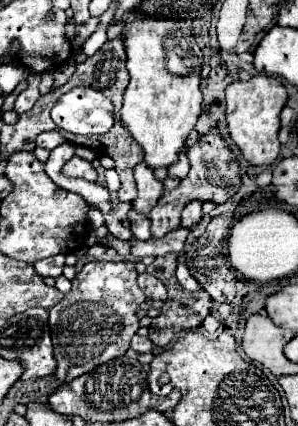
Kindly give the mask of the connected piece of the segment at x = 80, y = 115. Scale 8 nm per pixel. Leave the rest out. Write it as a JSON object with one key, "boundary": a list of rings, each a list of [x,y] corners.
{"boundary":[[[75,87],[55,103],[51,119],[67,133],[107,133],[113,127],[113,105],[101,91],[91,87]]]}

